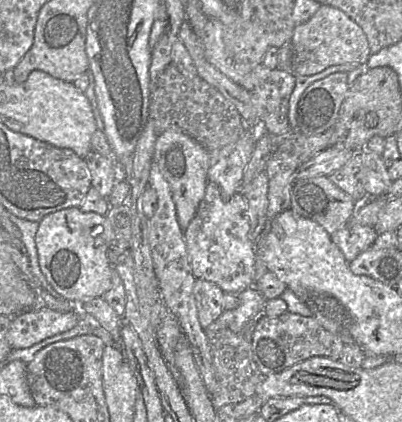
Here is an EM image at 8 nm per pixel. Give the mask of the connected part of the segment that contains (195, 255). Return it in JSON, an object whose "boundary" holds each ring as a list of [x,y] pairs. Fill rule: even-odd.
{"boundary":[[[208,181],[206,193],[201,201],[195,217],[184,231],[189,260],[194,276],[218,285],[225,293],[239,294],[255,282],[255,245],[250,238],[250,222],[248,203],[241,191],[234,194],[228,201],[222,197],[219,187]]]}

